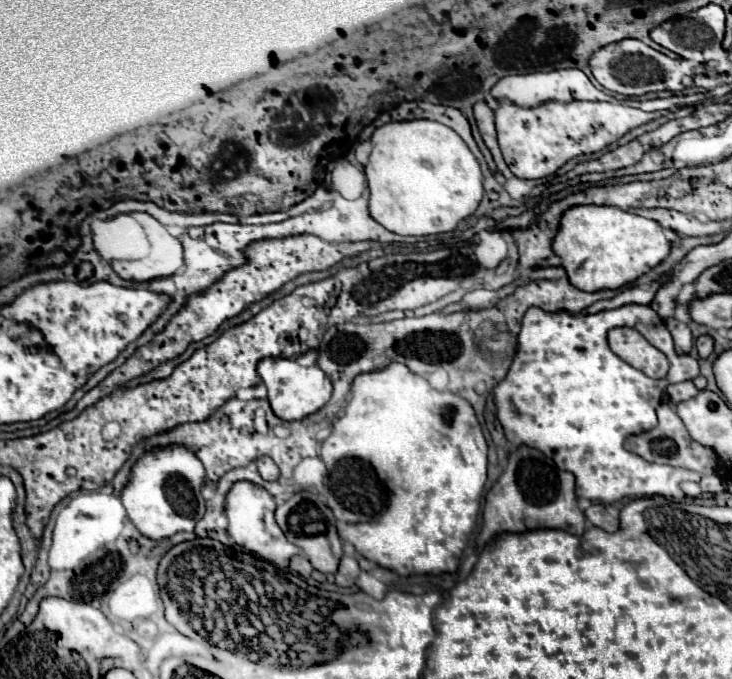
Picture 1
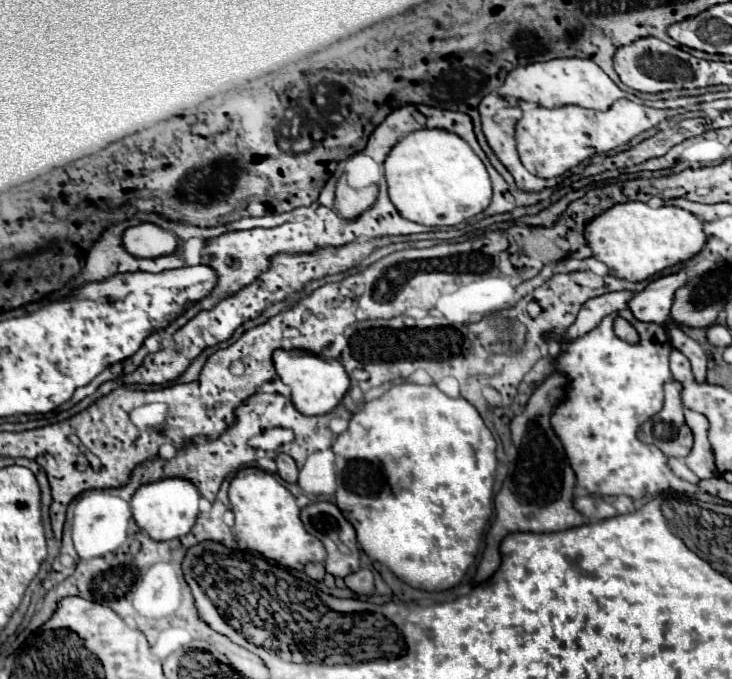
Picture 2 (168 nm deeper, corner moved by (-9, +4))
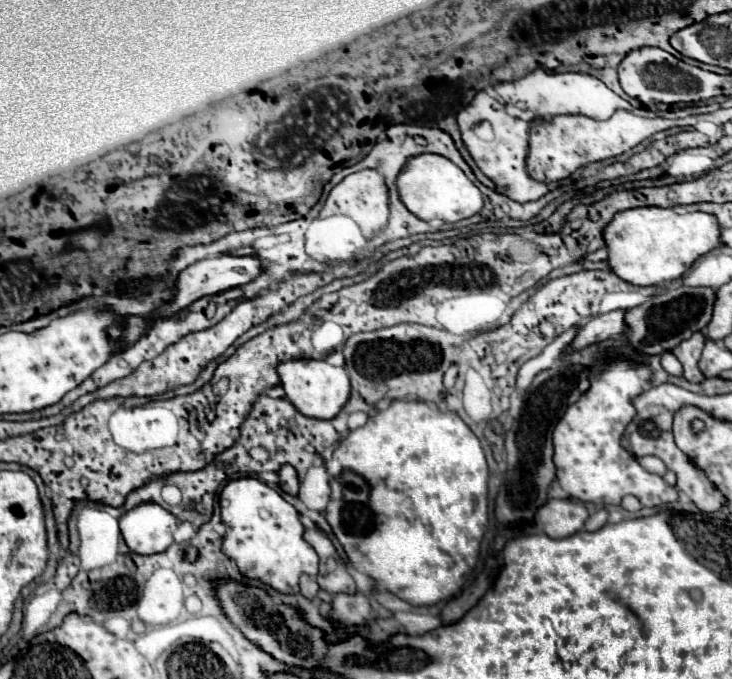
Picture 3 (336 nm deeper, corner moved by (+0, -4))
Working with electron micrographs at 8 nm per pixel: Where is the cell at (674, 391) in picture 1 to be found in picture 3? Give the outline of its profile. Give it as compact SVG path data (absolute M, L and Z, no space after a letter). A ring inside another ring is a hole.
M695 332L689 340L683 340L677 348L673 348L673 354L683 364L685 378L689 382L703 382L705 380L705 376L697 368L697 362L699 362L701 350L703 350L703 344L705 344L705 336L701 332Z

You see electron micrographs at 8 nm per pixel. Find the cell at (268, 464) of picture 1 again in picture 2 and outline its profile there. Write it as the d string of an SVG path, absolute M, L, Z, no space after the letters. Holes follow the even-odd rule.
M278 454L276 464L278 464L278 474L284 482L296 482L298 480L298 466L296 466L294 458L290 458L288 454Z

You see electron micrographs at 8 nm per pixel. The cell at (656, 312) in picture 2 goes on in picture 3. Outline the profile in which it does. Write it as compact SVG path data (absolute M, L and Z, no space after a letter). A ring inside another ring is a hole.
M615 310L615 312L607 312L607 314L599 314L591 320L587 320L581 328L579 334L575 338L575 342L567 348L565 354L609 340L609 338L617 338L623 336L627 332L627 324L625 324L625 310Z

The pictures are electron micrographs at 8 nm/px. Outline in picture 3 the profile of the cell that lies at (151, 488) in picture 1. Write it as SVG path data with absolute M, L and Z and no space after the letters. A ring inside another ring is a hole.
M143 502L119 518L123 538L137 554L165 552L173 544L177 526L177 516L155 502Z

